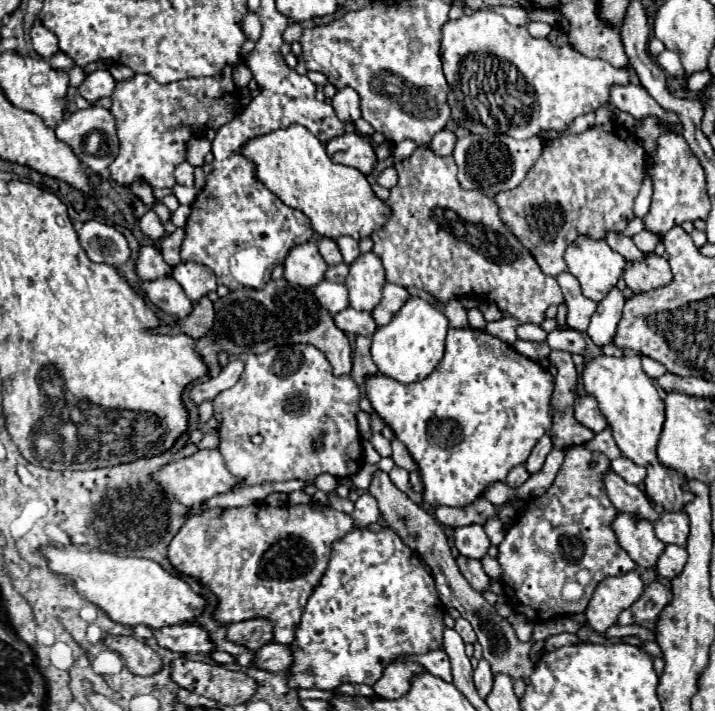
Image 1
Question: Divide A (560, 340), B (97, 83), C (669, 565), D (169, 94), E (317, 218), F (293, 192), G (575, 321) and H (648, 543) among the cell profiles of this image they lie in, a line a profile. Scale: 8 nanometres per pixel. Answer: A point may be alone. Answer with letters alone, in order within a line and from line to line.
A
B
C
D
E F
G
H

